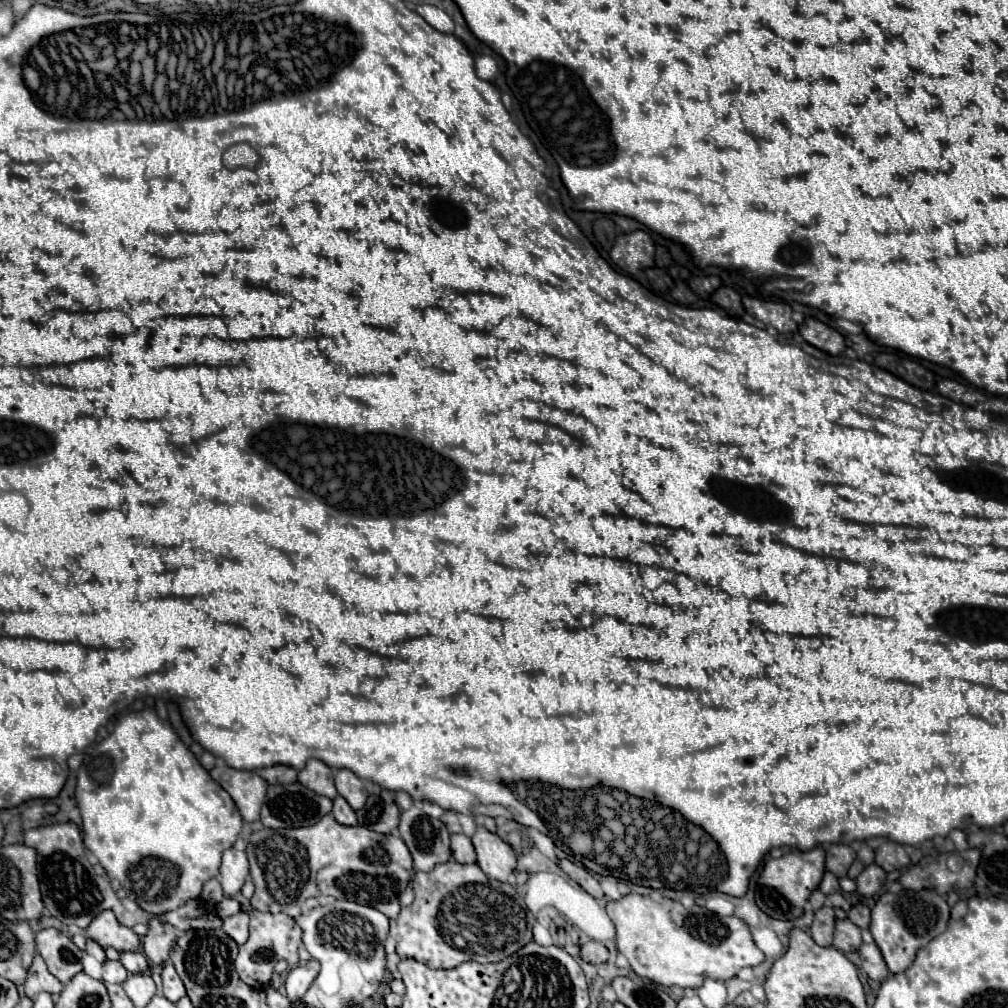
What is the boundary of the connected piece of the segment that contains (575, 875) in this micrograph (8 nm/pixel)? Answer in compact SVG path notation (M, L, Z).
M560 859L558 865L560 865L560 869L562 869L570 879L574 879L574 881L576 881L584 891L588 891L592 897L596 897L596 899L604 897L604 893L602 893L602 889L600 889L600 883L586 871L584 865L576 865L576 863L570 861L570 859Z

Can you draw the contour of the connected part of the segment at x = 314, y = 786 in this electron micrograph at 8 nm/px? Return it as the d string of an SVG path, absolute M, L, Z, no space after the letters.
M310 759L304 769L300 769L298 781L306 787L310 787L312 791L316 791L318 795L326 795L330 799L336 797L336 787L334 787L334 777L332 777L332 769L322 763L320 759Z

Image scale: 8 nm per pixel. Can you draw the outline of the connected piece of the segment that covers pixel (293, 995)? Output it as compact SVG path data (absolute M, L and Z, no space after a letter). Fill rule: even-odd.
M306 963L304 967L302 965L296 965L288 971L286 975L286 995L290 1001L296 1001L296 999L302 999L304 993L308 991L308 987L312 985L312 981L316 979L318 971L316 971L316 965L312 963Z

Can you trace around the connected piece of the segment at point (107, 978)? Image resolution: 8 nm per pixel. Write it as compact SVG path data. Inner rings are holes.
M106 959L102 963L102 979L104 983L122 983L126 979L128 971L122 967L120 961L112 961L112 959Z

